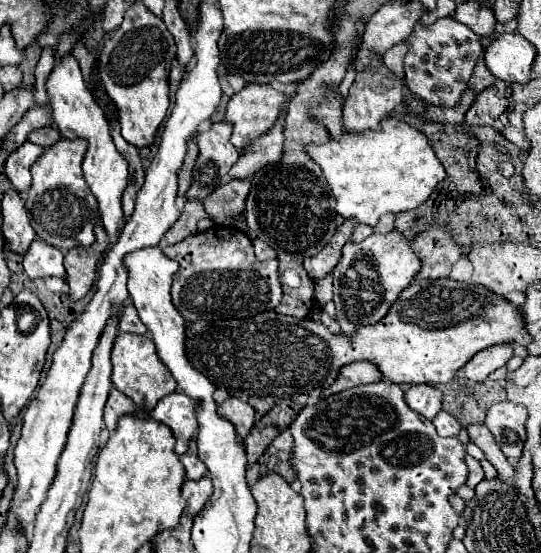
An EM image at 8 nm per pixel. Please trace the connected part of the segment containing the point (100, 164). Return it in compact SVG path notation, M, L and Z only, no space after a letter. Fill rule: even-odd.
M63 55L59 59L55 57L55 65L47 77L45 87L49 95L49 105L53 109L53 121L59 133L67 139L85 137L89 141L87 155L83 161L83 173L89 189L97 197L103 227L107 229L107 233L115 233L123 225L123 211L119 205L119 197L123 195L123 187L127 187L129 171L127 171L127 161L119 155L109 135L109 123L105 119L105 111L89 91L83 73L79 69L79 61L73 55Z

